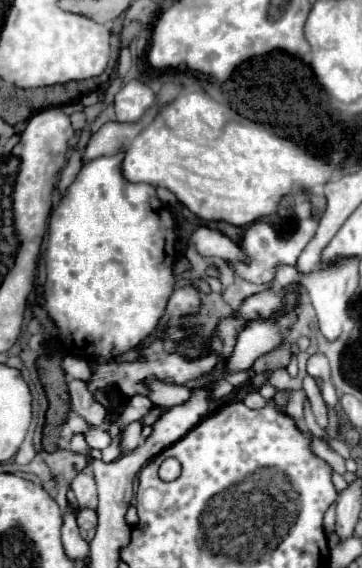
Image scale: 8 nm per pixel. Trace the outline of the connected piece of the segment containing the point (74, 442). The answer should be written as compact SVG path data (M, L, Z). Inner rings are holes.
M81 433L73 435L73 439L71 439L71 445L69 445L69 451L71 451L71 453L85 455L87 459L91 459L91 457L89 457L89 455L91 455L91 449L89 449L89 445L87 445L87 441L85 441L85 437L83 437Z

